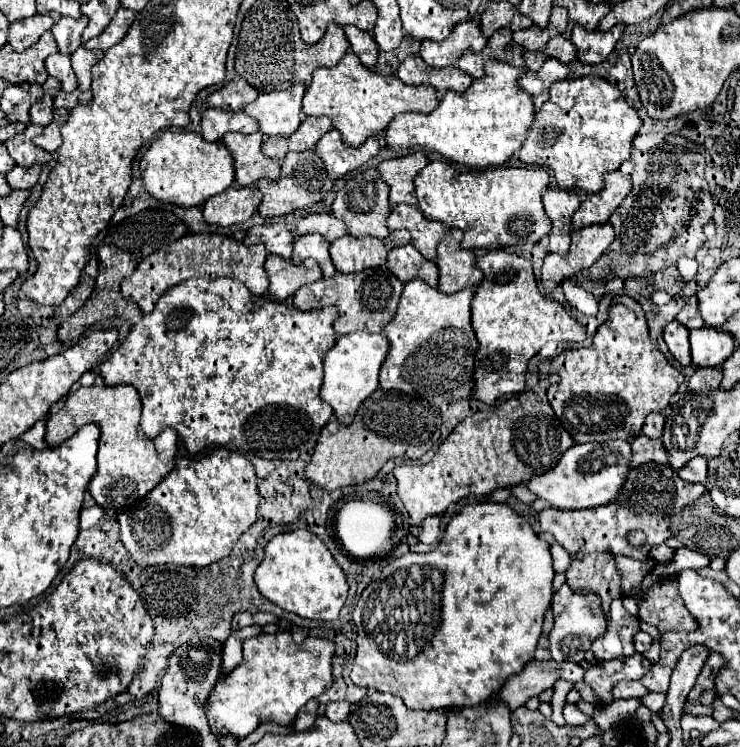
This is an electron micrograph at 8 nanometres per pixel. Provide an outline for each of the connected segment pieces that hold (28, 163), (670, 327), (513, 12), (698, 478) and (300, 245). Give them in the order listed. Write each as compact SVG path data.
M27 125L27 129L23 133L17 133L13 139L9 139L5 145L7 145L7 151L9 155L17 161L17 165L23 165L23 167L33 167L35 163L49 163L53 159L51 153L47 151L41 151L31 139L35 137L35 129L41 129L41 127L35 127L35 125Z
M671 321L663 329L663 339L665 339L669 351L673 353L673 357L681 365L691 365L691 355L689 355L689 329L687 327L681 327L681 323Z
M507 1L487 3L485 11L481 13L481 33L485 35L485 39L489 39L493 35L493 31L497 31L501 27L519 31L519 29L529 29L531 25L533 25L533 21L529 17L521 15L519 9Z
M705 457L691 459L685 467L677 471L677 475L689 483L705 483L707 481L707 459Z
M311 233L311 235L303 235L295 241L295 247L293 247L293 263L299 265L303 263L305 259L315 259L323 271L323 277L333 277L335 275L335 267L331 263L331 257L329 257L329 243L319 235L319 233Z

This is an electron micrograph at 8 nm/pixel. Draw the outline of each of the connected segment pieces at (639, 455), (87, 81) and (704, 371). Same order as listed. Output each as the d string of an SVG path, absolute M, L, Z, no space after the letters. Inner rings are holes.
M639 435L639 437L633 439L631 467L639 467L643 463L669 465L669 453L665 451L661 439L649 439L645 435Z
M79 47L71 55L73 71L77 75L77 81L79 81L79 89L81 91L87 91L89 89L89 85L91 85L91 69L99 61L99 57L103 57L103 51L101 49L85 49L85 47Z
M701 367L689 379L688 391L701 391L701 385L715 389L721 385L721 377L723 377L721 367L713 367L713 369Z

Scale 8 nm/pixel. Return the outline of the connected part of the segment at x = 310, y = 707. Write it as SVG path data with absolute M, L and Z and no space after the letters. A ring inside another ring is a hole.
M311 699L311 701L299 711L293 727L295 727L297 731L307 731L307 729L311 729L311 727L315 725L315 721L317 721L317 707L319 707L319 701L317 701L317 699Z

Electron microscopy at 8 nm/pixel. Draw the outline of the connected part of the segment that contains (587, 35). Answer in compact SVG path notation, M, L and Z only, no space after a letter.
M575 25L571 31L571 43L577 47L577 59L583 65L603 63L615 49L615 43L619 41L623 29L623 25L615 25L609 31L585 31L581 25Z

